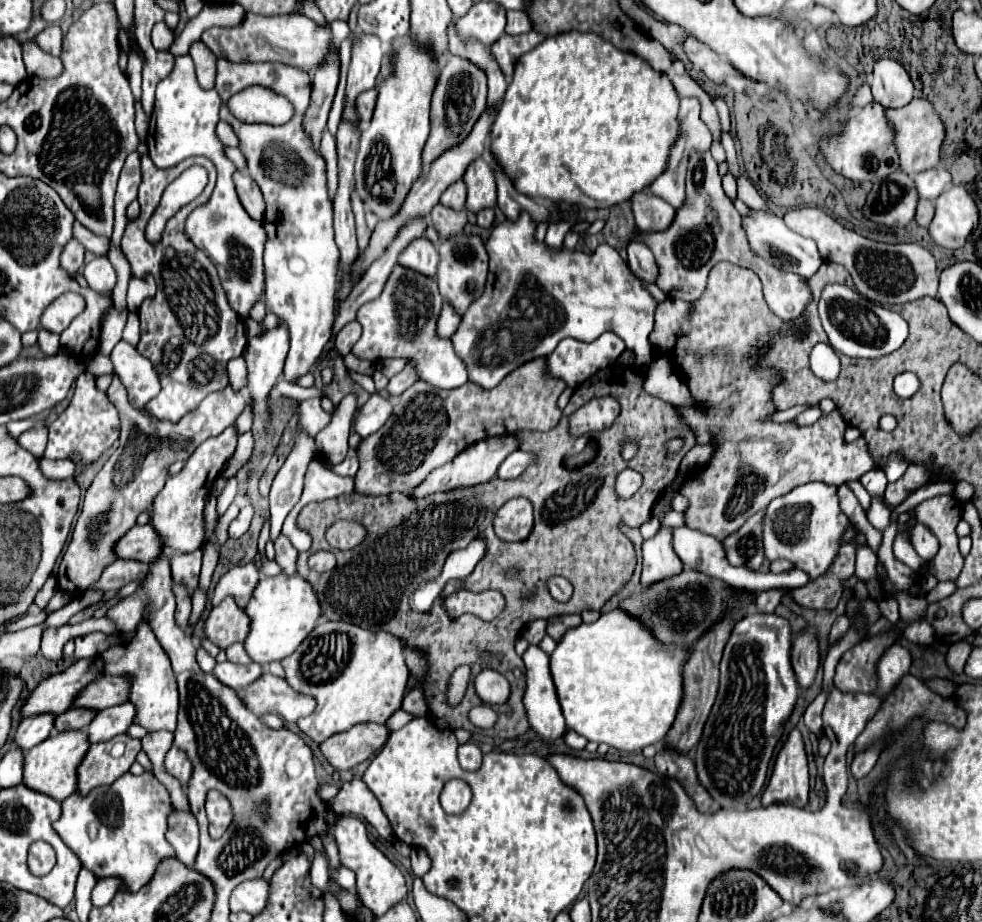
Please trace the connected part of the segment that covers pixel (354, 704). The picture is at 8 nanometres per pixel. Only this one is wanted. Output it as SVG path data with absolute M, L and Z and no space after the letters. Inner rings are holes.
M324 621L302 641L294 655L282 661L286 671L286 681L298 693L312 695L316 699L316 709L310 717L298 721L298 727L316 743L322 743L334 733L348 731L356 723L386 723L392 713L402 707L402 697L408 683L408 669L402 655L402 641L384 631L366 631L358 625L346 621Z

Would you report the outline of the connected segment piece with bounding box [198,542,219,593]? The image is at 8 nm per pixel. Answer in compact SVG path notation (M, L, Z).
M206 543L203 549L202 568L199 575L198 586L207 593L211 578L219 561L219 553L211 543Z

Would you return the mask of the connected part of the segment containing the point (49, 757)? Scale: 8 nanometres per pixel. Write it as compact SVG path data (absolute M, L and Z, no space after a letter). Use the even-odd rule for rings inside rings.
M62 731L54 737L50 735L46 741L42 741L38 747L32 747L24 755L24 783L34 791L42 791L58 801L64 801L78 787L78 765L86 757L88 749L90 739L86 731Z

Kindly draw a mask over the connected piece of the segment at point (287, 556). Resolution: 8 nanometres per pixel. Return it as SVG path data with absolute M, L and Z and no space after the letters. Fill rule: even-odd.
M280 535L274 543L274 549L276 549L276 563L282 567L282 573L286 575L294 575L296 573L296 557L298 557L298 551L292 547L292 543Z

